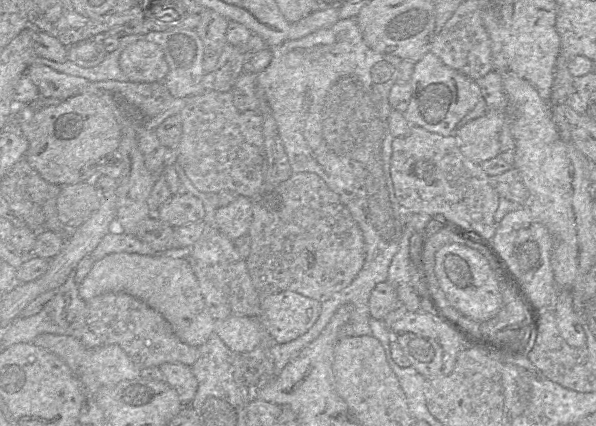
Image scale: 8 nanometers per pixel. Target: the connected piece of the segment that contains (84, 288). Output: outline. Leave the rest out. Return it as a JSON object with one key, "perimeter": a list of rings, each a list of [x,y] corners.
{"perimeter":[[[127,252],[108,254],[95,262],[79,285],[79,296],[88,301],[107,292],[127,293],[158,311],[182,342],[200,347],[214,333],[216,320],[205,305],[192,263],[183,253],[185,252],[154,255]]]}

